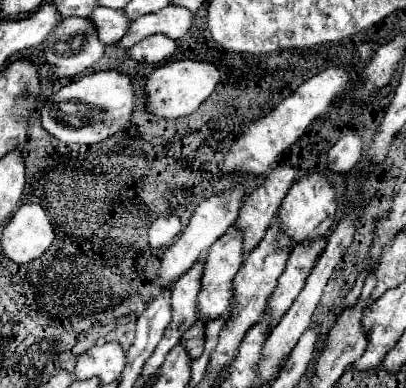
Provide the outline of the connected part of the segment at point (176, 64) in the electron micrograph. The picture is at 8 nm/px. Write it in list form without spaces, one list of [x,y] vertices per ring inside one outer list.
[[[184,59],[184,61],[172,61],[166,63],[158,69],[154,69],[148,75],[146,83],[146,93],[148,93],[148,103],[146,109],[152,111],[158,117],[184,117],[196,111],[208,95],[214,93],[216,85],[222,81],[220,69],[208,61],[194,61],[194,59]]]

